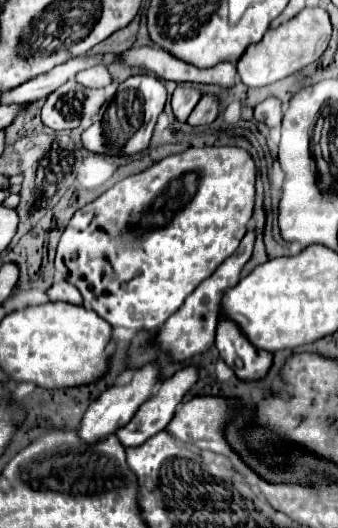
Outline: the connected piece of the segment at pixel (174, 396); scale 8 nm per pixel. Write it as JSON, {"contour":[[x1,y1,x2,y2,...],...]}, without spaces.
{"contour":[[183,366,183,368,177,370,169,380,161,382,161,388,157,390,157,394,151,396,151,398,135,412,135,416,133,416,121,430,117,430,117,438,121,438,121,444,123,444,125,448,129,448,129,446,141,446,147,438,151,438,153,434,165,430,167,424,171,422,177,406,181,404,183,396,193,388,193,384,195,384,197,380,199,380,199,368,197,368,197,366]]}

